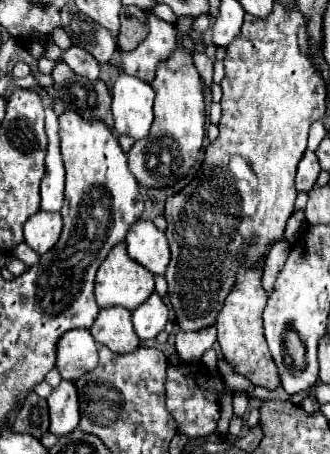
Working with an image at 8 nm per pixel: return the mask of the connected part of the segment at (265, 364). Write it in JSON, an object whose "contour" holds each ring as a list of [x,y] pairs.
{"contour":[[[263,266],[255,268],[239,268],[237,272],[237,284],[233,292],[227,296],[223,304],[223,312],[217,318],[217,342],[223,352],[223,360],[233,366],[233,370],[241,376],[245,376],[253,386],[261,386],[267,390],[275,390],[279,386],[279,376],[277,376],[277,366],[273,358],[269,356],[269,348],[263,336],[263,308],[267,304],[267,292],[261,288],[261,274]]]}

